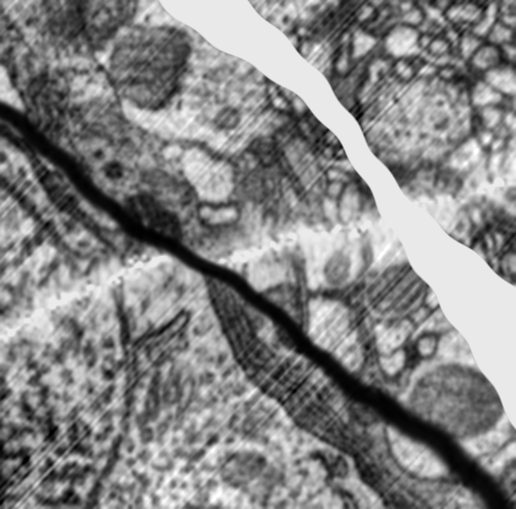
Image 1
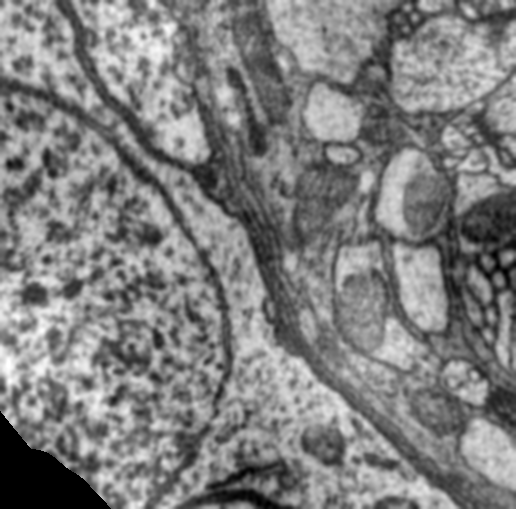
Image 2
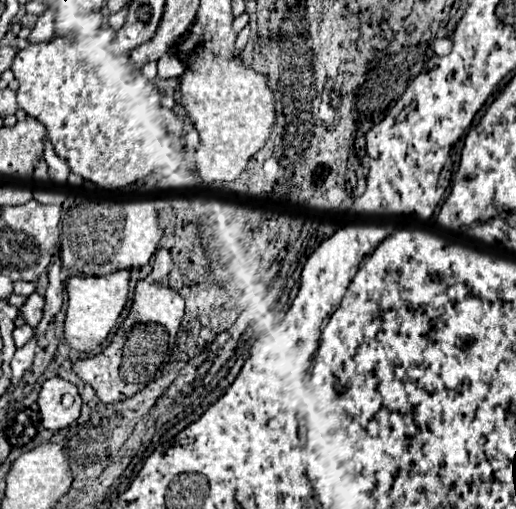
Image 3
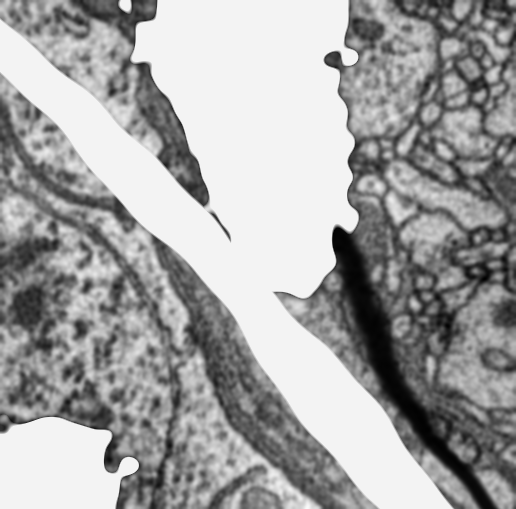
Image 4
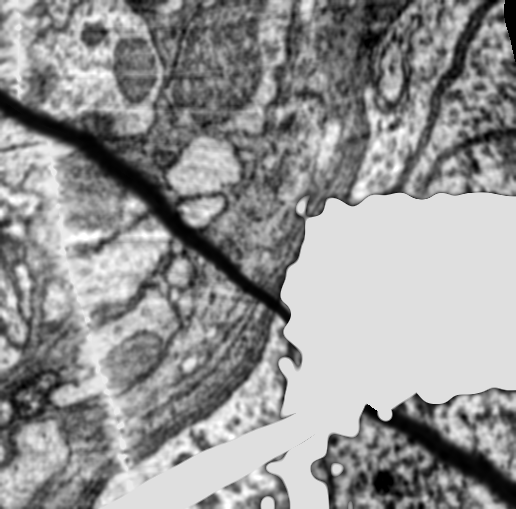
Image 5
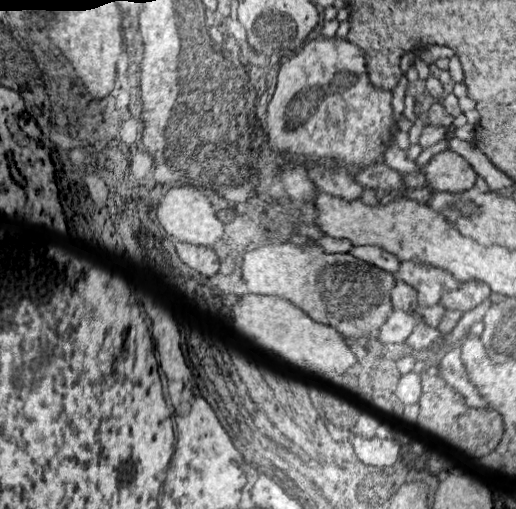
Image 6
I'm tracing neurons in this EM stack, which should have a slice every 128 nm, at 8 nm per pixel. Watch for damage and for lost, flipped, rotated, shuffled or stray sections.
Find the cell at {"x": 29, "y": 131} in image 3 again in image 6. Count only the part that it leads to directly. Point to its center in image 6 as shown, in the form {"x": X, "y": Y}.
{"x": 446, "y": 171}

